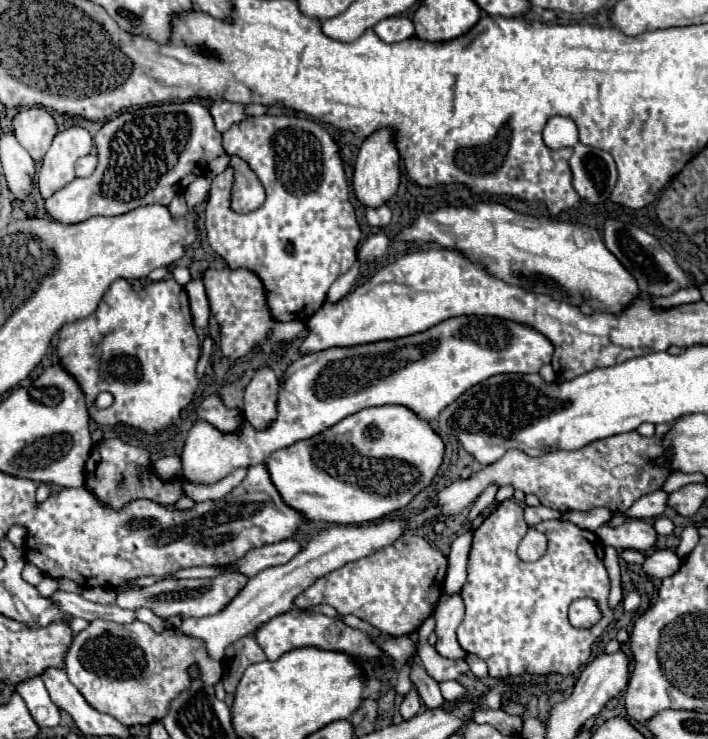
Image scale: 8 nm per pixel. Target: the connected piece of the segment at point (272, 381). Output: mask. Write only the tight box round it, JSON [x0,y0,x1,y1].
[244,366,278,428]

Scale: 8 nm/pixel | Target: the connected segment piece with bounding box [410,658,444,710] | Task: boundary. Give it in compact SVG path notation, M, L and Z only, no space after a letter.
M414 658L414 670L410 674L410 678L416 678L416 688L418 688L418 694L422 698L422 702L426 704L426 708L430 710L436 710L438 706L444 706L444 698L440 694L440 688L438 688L438 682L432 680L426 670L422 668L420 660Z

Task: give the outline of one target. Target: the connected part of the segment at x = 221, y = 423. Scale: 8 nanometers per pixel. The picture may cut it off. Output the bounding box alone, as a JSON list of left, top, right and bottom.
[198,396,242,432]

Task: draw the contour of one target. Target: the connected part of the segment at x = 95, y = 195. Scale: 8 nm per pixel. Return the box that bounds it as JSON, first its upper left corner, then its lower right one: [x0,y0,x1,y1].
[46,100,228,224]

